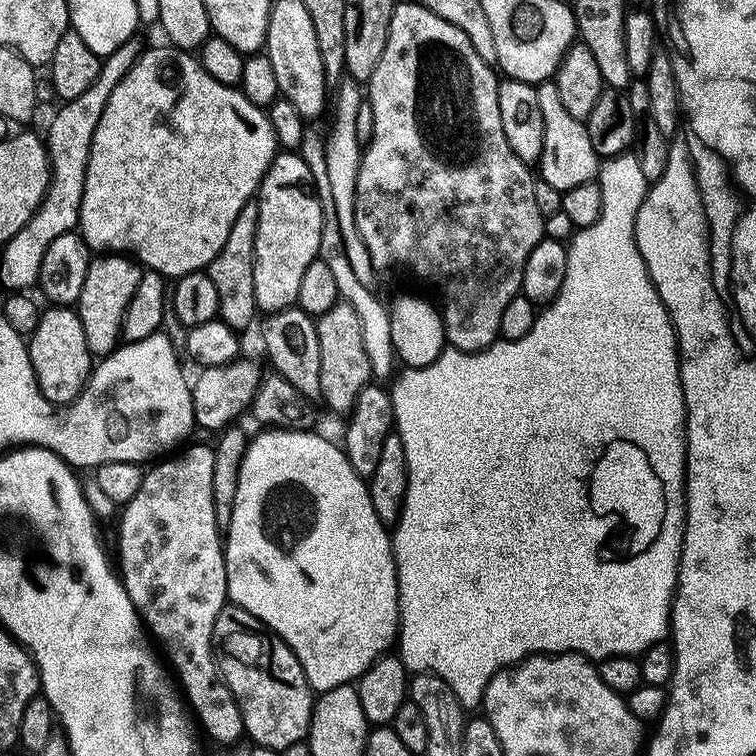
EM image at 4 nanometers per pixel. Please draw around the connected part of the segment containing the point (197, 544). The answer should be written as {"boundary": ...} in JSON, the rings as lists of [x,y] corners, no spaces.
{"boundary":[[[211,447],[187,448],[171,458],[161,459],[153,467],[157,468],[145,475],[142,490],[138,490],[138,498],[134,498],[123,509],[118,520],[118,523],[120,522],[118,572],[124,581],[124,588],[130,594],[130,602],[134,602],[134,606],[139,610],[147,631],[151,633],[159,647],[160,644],[164,647],[163,655],[166,660],[168,655],[167,663],[203,735],[205,732],[216,744],[236,744],[240,739],[243,741],[246,736],[244,719],[230,686],[220,674],[216,645],[218,614],[222,614],[222,610],[230,604],[226,544],[222,539],[222,531],[213,517],[212,483],[216,454]]]}

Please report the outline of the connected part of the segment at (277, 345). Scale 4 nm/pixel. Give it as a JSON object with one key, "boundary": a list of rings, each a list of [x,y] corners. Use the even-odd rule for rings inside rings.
{"boundary":[[[299,306],[271,313],[264,324],[264,348],[272,359],[275,375],[286,378],[309,402],[322,397],[322,342],[318,342],[316,320]]]}

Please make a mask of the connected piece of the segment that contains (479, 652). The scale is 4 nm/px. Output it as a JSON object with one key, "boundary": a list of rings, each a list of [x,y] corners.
{"boundary":[[[634,154],[616,156],[613,160],[604,160],[600,169],[598,183],[602,190],[602,218],[594,222],[594,226],[581,228],[573,235],[568,248],[568,269],[566,282],[558,294],[558,298],[547,305],[537,315],[534,330],[526,338],[498,342],[485,352],[458,352],[446,350],[434,362],[434,366],[410,368],[399,373],[396,385],[391,385],[392,405],[396,411],[395,427],[406,446],[406,462],[408,463],[408,497],[404,503],[404,512],[400,515],[399,524],[395,525],[392,536],[392,549],[396,555],[396,573],[400,587],[400,635],[398,637],[398,655],[400,661],[408,667],[412,674],[431,674],[442,678],[450,690],[458,698],[465,710],[479,709],[486,698],[486,690],[492,679],[525,660],[534,656],[566,656],[575,654],[586,656],[593,662],[611,660],[614,656],[639,657],[650,651],[656,644],[665,643],[669,639],[672,626],[672,603],[676,600],[676,586],[680,583],[680,555],[684,549],[684,525],[686,523],[686,473],[688,470],[688,411],[684,387],[680,377],[680,344],[676,340],[676,327],[654,286],[648,277],[648,267],[636,245],[636,223],[642,210],[644,200],[650,191],[650,182],[646,174],[642,174],[639,158]]]}

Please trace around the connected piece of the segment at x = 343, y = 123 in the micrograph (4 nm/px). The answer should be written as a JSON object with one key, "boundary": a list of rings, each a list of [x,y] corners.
{"boundary":[[[343,79],[337,89],[338,98],[334,100],[334,112],[336,108],[336,122],[332,128],[332,134],[328,136],[326,143],[326,154],[328,164],[328,175],[335,199],[336,209],[342,238],[345,240],[345,248],[348,254],[348,261],[358,280],[362,284],[373,287],[374,280],[378,278],[376,268],[373,266],[373,259],[370,258],[369,248],[362,241],[358,234],[356,204],[357,204],[357,178],[361,172],[361,158],[363,147],[356,136],[356,125],[360,106],[364,101],[364,92],[355,80]]]}

